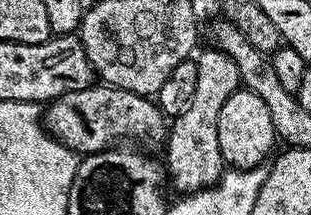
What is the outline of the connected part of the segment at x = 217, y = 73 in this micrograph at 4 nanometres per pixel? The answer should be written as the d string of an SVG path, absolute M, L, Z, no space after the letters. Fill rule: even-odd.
M216 48L208 49L202 49L196 55L195 96L191 104L187 104L187 112L172 119L163 147L163 166L167 171L168 181L170 178L174 188L181 190L177 192L205 190L208 186L215 185L226 169L223 156L219 152L219 111L223 104L227 104L227 96L231 96L241 86L241 77L231 56Z

